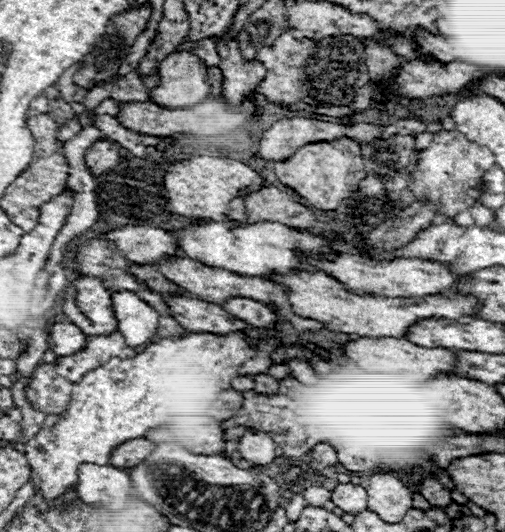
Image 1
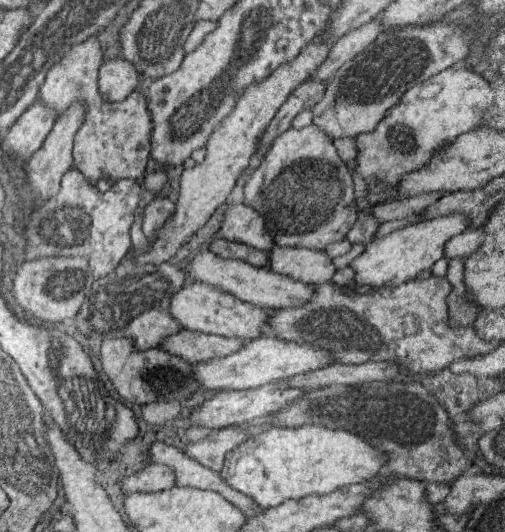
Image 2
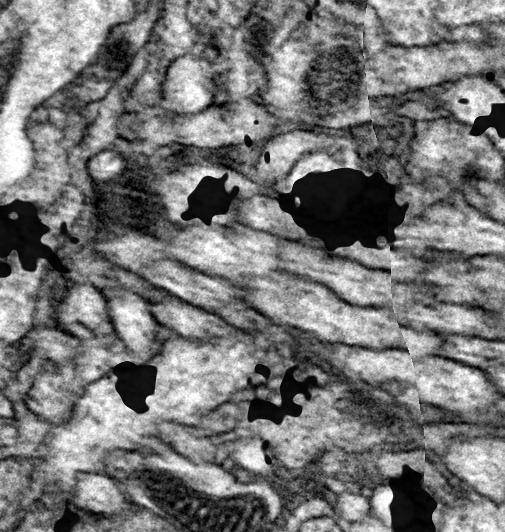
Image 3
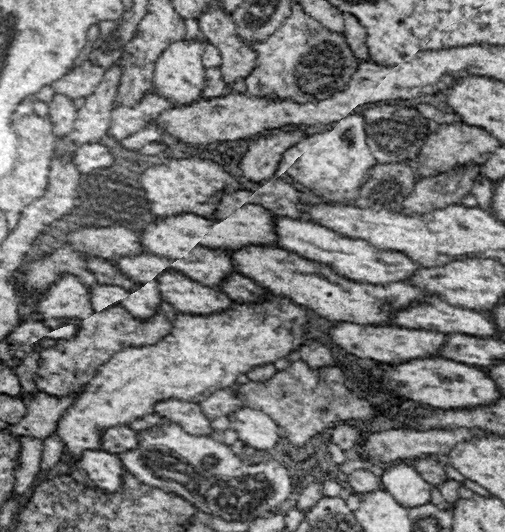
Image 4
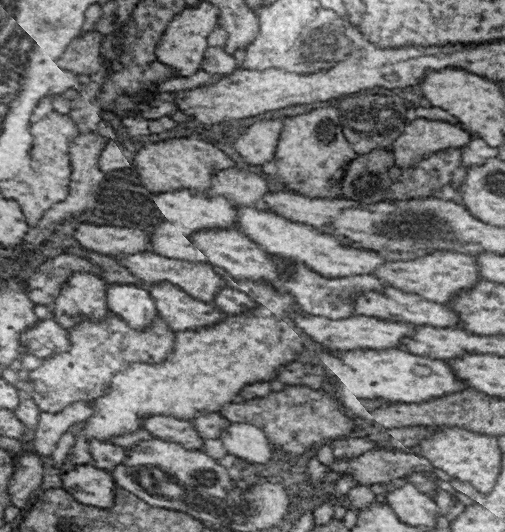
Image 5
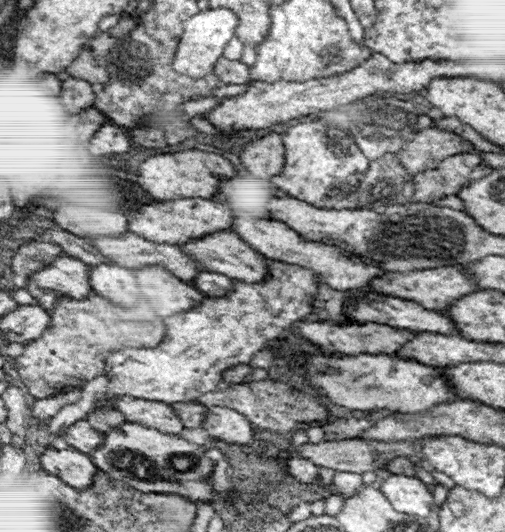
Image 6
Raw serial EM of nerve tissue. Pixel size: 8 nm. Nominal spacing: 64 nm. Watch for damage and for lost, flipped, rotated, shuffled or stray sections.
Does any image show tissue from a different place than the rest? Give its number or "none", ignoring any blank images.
2

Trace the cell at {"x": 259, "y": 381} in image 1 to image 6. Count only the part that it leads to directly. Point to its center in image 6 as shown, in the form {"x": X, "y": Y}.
{"x": 236, "y": 375}

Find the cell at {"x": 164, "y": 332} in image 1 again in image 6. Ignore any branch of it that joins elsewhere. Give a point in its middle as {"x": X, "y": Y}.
{"x": 83, "y": 333}

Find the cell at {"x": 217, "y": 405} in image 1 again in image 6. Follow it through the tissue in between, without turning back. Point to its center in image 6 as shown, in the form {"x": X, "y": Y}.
{"x": 192, "y": 415}

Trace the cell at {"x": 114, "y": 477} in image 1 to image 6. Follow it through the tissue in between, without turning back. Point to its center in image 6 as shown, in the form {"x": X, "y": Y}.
{"x": 76, "y": 469}

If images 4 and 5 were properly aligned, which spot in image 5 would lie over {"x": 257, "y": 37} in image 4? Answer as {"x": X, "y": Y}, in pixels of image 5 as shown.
{"x": 257, "y": 17}

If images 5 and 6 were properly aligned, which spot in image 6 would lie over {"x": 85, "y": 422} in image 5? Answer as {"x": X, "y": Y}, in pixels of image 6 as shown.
{"x": 74, "y": 410}

